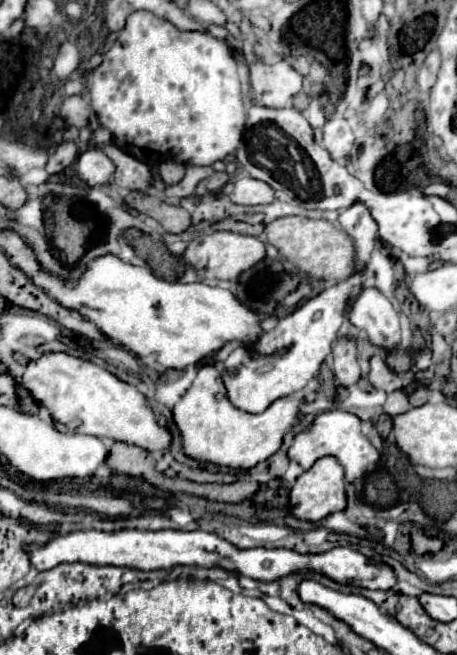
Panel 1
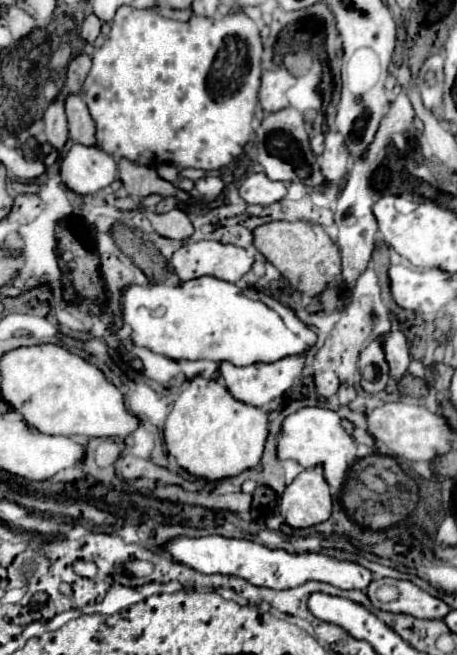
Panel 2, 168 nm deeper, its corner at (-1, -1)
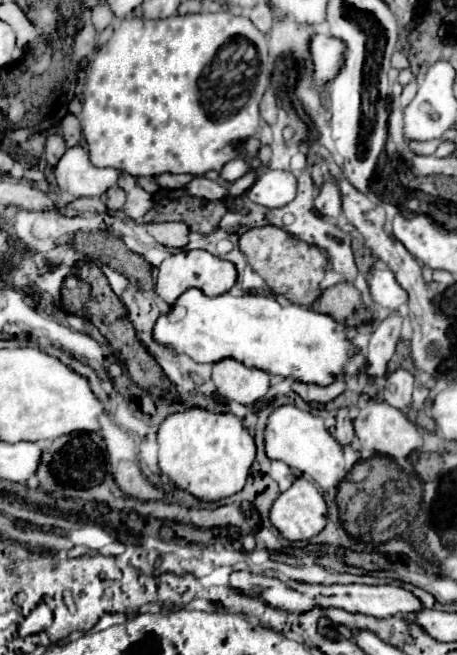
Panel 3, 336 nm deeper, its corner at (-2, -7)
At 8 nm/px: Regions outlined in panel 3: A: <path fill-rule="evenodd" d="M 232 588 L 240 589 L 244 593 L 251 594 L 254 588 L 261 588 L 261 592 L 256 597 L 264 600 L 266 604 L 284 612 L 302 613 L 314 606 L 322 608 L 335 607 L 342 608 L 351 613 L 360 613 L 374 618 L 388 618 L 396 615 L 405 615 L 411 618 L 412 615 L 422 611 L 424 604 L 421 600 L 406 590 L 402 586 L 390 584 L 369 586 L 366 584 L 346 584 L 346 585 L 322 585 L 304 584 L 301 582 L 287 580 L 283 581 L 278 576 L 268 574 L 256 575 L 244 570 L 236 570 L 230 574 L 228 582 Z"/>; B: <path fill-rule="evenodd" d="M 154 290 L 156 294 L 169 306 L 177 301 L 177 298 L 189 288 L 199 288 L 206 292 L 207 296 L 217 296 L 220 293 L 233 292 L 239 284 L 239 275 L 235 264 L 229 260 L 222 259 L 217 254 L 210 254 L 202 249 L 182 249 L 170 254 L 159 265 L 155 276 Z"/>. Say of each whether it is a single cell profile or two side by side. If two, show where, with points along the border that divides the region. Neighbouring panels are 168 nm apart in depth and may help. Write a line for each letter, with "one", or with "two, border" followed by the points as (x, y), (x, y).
A: one
B: one

